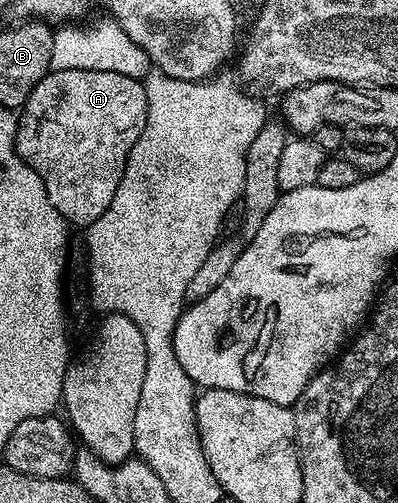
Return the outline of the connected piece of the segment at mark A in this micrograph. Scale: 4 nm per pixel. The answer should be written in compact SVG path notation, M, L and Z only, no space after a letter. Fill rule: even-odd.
M82 68L51 69L34 92L30 92L19 111L16 151L30 168L34 168L34 172L38 172L42 184L46 184L50 204L58 208L64 221L73 227L87 228L106 212L106 208L110 208L126 160L134 144L138 144L138 136L142 136L142 128L146 128L146 88L141 79L121 76L118 72L94 72Z

